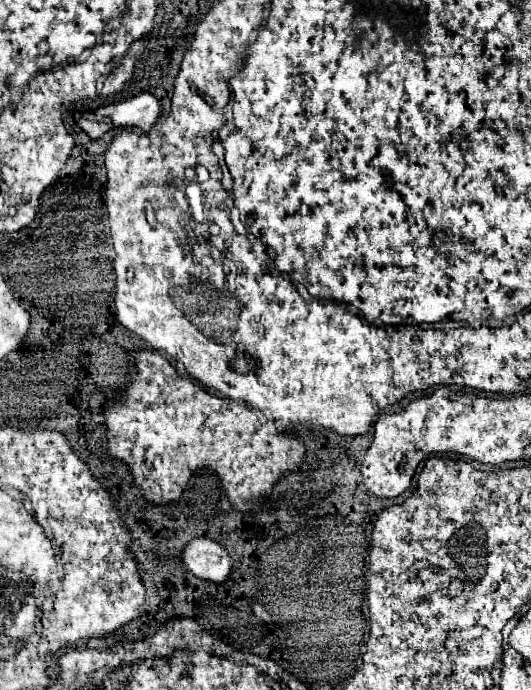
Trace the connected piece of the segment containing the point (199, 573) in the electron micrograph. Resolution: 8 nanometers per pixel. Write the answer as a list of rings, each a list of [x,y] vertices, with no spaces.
[[[206,537],[186,543],[180,559],[194,577],[214,583],[222,583],[232,569],[232,559],[228,551],[220,543]]]

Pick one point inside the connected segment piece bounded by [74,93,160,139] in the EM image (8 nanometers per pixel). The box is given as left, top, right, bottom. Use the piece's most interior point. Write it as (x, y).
(141, 111)

